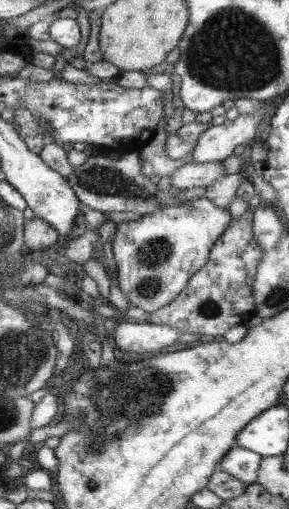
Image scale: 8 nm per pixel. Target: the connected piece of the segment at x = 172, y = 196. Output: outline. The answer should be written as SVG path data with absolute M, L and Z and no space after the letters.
M140 152L124 154L118 160L110 160L103 155L91 156L84 164L74 167L74 172L67 180L84 205L106 214L128 212L137 217L152 213L159 207L180 206L190 202L180 201L182 189L170 185L169 189L160 190L158 183L152 183L150 178L146 177L142 172Z

